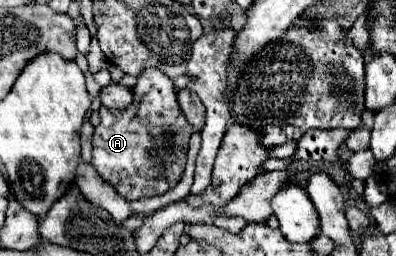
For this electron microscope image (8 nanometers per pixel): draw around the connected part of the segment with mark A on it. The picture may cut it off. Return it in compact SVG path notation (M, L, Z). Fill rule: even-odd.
M146 68L138 76L138 84L132 88L132 94L134 102L126 110L100 108L100 124L94 128L92 138L92 166L126 200L164 194L166 190L174 188L184 172L188 140L192 134L192 126L188 126L186 116L176 102L174 82L162 72ZM168 128L174 132L176 152L172 152L172 158L164 158L166 166L164 170L160 170L158 160L154 160L156 156L160 156L160 150L156 146L160 134Z

